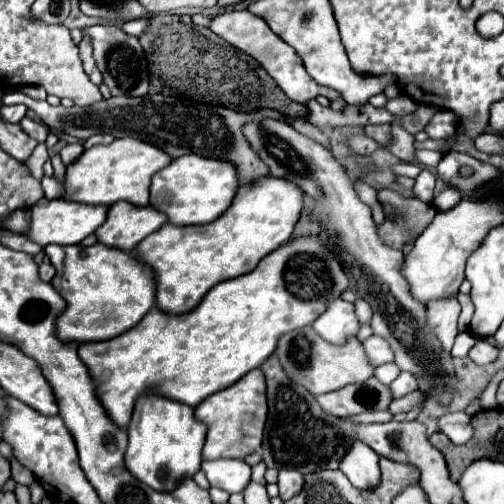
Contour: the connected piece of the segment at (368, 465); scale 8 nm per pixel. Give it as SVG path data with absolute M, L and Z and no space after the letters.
M352 442L350 450L340 462L340 470L346 474L350 482L354 482L356 488L370 490L376 488L380 482L380 468L378 468L380 456L370 450L364 442Z

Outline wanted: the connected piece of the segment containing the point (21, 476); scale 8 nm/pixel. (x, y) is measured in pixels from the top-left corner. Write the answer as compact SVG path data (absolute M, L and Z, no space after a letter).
M10 458L10 466L12 466L12 478L20 484L32 484L34 482L34 474L30 474L30 470L26 470L16 458Z

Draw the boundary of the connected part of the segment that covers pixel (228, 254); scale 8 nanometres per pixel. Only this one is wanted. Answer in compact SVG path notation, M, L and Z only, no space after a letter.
M266 176L266 178L258 178L258 182L240 186L232 206L218 220L208 224L194 224L194 226L174 226L166 222L160 230L146 236L138 244L136 252L140 260L148 262L148 266L154 266L156 280L158 280L156 304L162 306L162 310L168 314L184 314L184 312L190 312L194 306L198 306L198 302L212 286L252 272L266 254L270 254L280 244L290 240L292 230L304 208L302 200L304 200L304 192L294 182L286 178Z

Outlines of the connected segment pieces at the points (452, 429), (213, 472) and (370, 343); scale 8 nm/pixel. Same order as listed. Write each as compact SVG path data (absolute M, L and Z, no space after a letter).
M448 412L438 420L440 432L444 432L454 444L466 444L474 436L470 416L466 412Z
M204 460L202 470L212 486L228 494L242 492L250 482L250 466L242 460Z
M370 336L368 340L364 340L364 350L374 366L394 362L394 352L392 352L390 344L380 336Z

